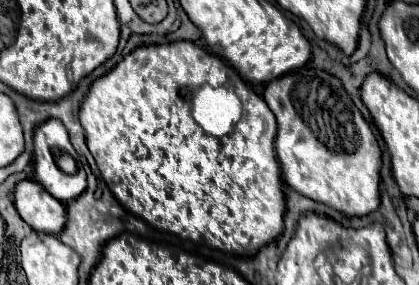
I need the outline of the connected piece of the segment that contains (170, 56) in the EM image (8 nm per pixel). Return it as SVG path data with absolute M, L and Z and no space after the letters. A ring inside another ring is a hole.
M194 42L150 44L126 54L114 70L90 86L80 108L80 122L86 132L90 154L112 194L126 210L134 212L150 226L240 256L254 256L256 250L282 232L286 208L280 166L274 154L276 118L268 104L232 66ZM204 84L232 84L242 100L242 120L226 138L206 136L192 118L192 96Z

